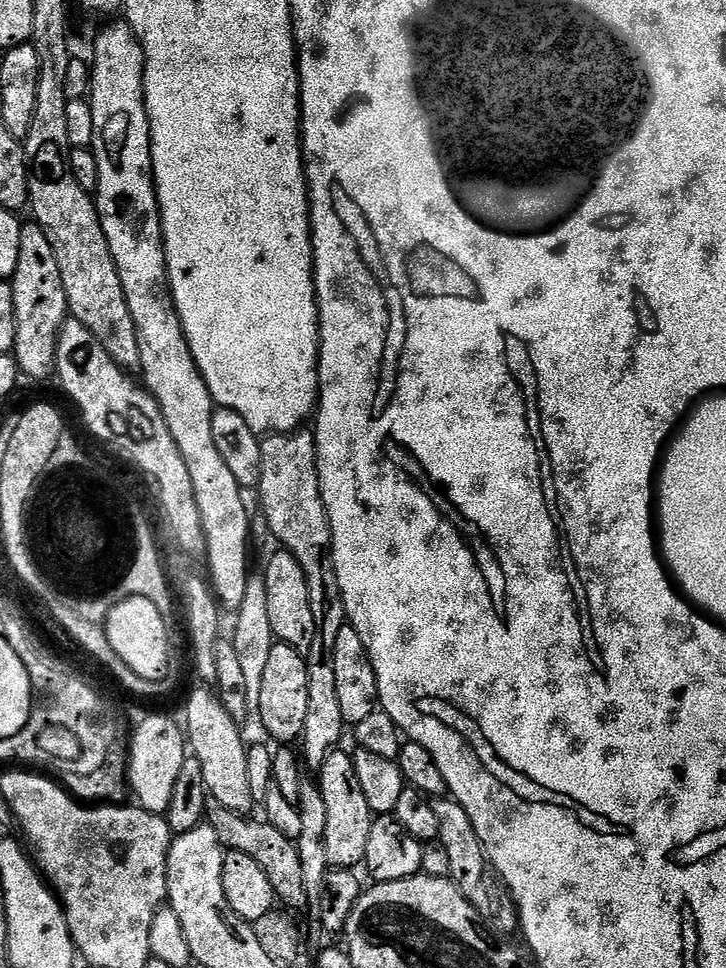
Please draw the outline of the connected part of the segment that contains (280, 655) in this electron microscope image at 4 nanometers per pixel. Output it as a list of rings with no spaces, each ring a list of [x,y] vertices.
[[[278,642],[270,650],[266,670],[262,673],[262,694],[255,705],[265,730],[277,740],[277,745],[288,746],[303,737],[309,699],[310,678],[305,653]]]

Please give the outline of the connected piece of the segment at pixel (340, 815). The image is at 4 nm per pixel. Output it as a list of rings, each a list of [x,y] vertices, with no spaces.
[[[333,750],[318,769],[320,793],[326,801],[326,858],[333,869],[356,870],[366,858],[366,845],[370,842],[370,826],[374,813],[366,803],[358,774],[354,774],[354,762],[344,750]]]

